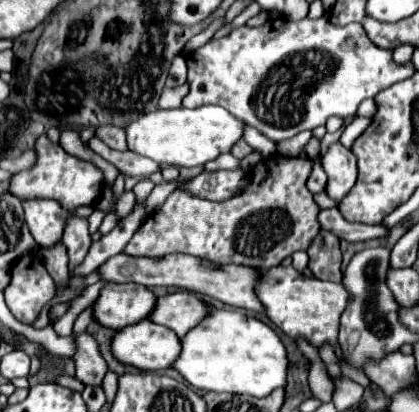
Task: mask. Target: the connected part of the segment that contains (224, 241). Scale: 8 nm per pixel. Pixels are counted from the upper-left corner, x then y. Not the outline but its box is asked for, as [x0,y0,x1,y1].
[125,155,321,269]

